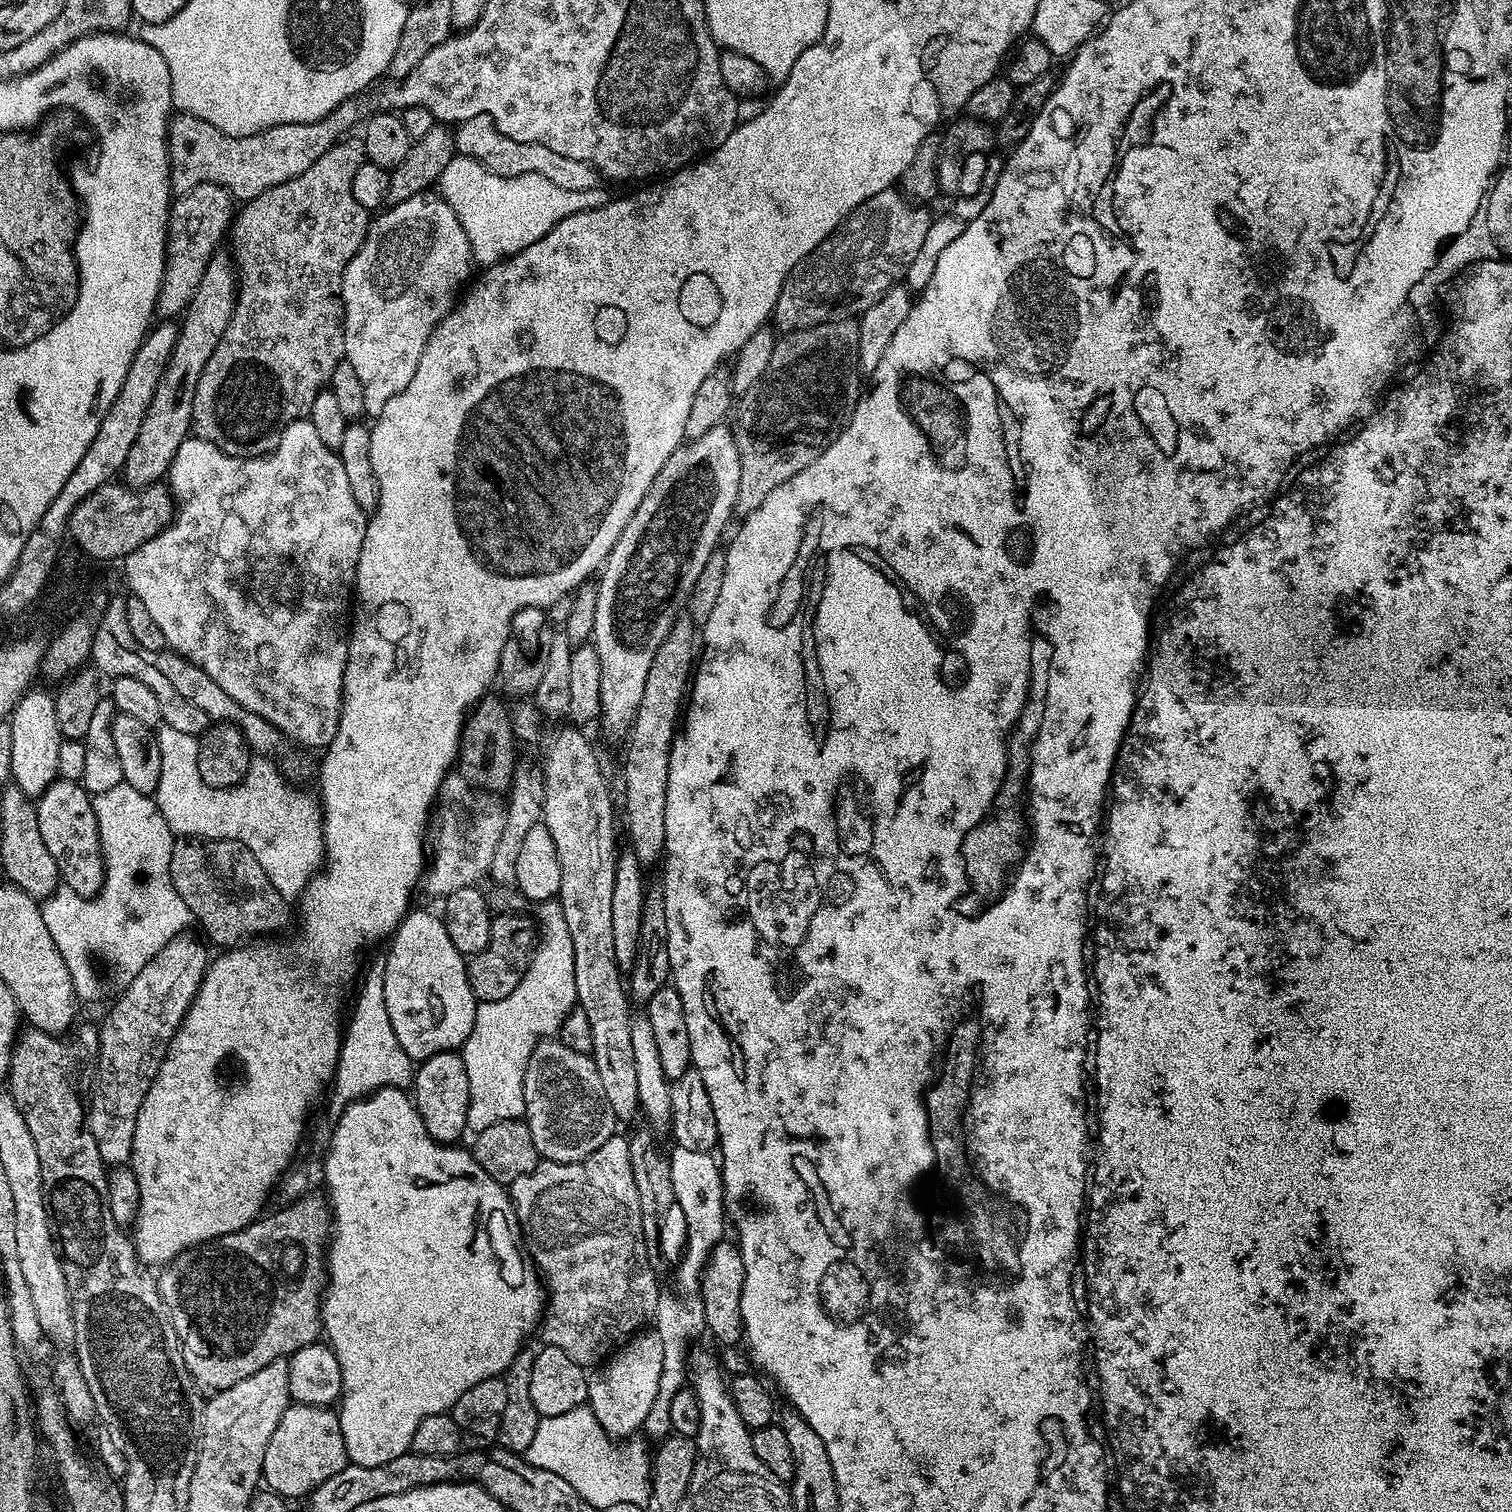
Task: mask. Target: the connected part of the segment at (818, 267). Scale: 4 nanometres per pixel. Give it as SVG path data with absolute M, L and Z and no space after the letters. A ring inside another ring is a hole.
M900 196L896 200L896 218L881 222L878 218L858 218L849 217L839 226L835 232L824 240L812 253L810 259L800 265L783 284L778 302L772 315L773 325L776 324L780 330L787 331L789 328L815 327L818 324L833 323L839 320L846 320L861 315L862 312L856 308L856 304L840 304L840 296L877 296L881 298L879 292L872 292L872 288L880 288L882 293L893 287L899 280L907 275L907 270L915 255L918 254L919 247L926 240L926 233L932 225L933 215L924 209L927 207L914 205L906 196ZM856 288L868 288L868 292L856 292Z

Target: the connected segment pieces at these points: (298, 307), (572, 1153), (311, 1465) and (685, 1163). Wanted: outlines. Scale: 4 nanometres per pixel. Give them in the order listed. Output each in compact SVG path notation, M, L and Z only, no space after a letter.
M356 134L349 135L338 141L330 150L326 150L326 154L322 154L322 158L318 158L318 162L314 162L314 166L310 166L310 170L298 174L298 178L290 178L290 182L282 182L278 186L258 194L258 198L247 201L241 207L244 209L241 212L239 209L235 213L230 225L230 240L232 236L230 255L236 265L238 277L236 305L214 354L210 354L210 362L206 362L206 370L202 370L202 374L198 378L192 407L192 428L195 435L201 440L209 440L211 444L218 446L220 452L231 456L266 456L273 452L284 429L290 427L294 421L309 415L314 398L317 398L321 391L331 385L334 370L344 360L344 301L340 299L342 278L346 266L354 258L354 254L358 254L370 223L369 209L363 208L358 202L358 198L354 198L352 189L354 174L358 174L358 166L362 166L364 163L366 163L366 157L363 139Z
M559 1038L537 1042L524 1071L522 1087L522 1119L528 1125L530 1138L534 1138L536 1153L545 1160L559 1164L584 1160L617 1131L616 1115L610 1102L606 1102L606 1090L602 1090L591 1055Z
M293 1403L282 1414L266 1446L262 1480L279 1496L304 1498L322 1482L326 1482L326 1478L338 1474L338 1470L342 1470L347 1463L346 1432L340 1429L340 1420L332 1410Z
M699 1147L673 1148L673 1152L670 1152L670 1178L674 1186L674 1194L678 1198L678 1206L682 1206L682 1214L686 1218L688 1227L688 1241L684 1244L680 1263L675 1269L676 1280L684 1287L686 1295L695 1297L701 1281L701 1273L712 1248L726 1236L724 1234L724 1212L726 1213L724 1190L720 1183L720 1165L711 1151L701 1150Z

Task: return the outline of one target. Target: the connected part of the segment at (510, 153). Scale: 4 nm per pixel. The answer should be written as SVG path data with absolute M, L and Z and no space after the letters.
M483 116L463 120L461 124L455 125L454 148L459 155L474 158L499 176L538 174L566 190L588 190L600 184L598 173L592 165L566 158L534 142L514 142L514 138L506 138L506 134L499 132L496 125Z

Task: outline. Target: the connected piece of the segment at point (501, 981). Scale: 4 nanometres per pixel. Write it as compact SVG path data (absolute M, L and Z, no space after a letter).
M497 915L492 921L490 942L486 950L467 961L468 981L477 1001L489 1004L506 998L506 994L514 994L514 986L518 986L524 976L529 959L538 944L537 925L533 917L528 916Z

